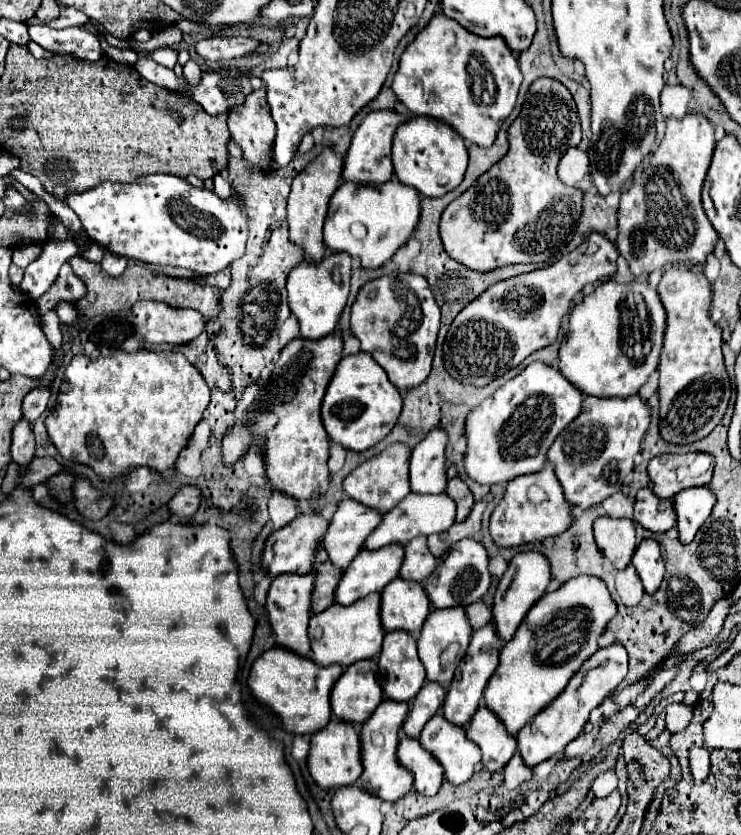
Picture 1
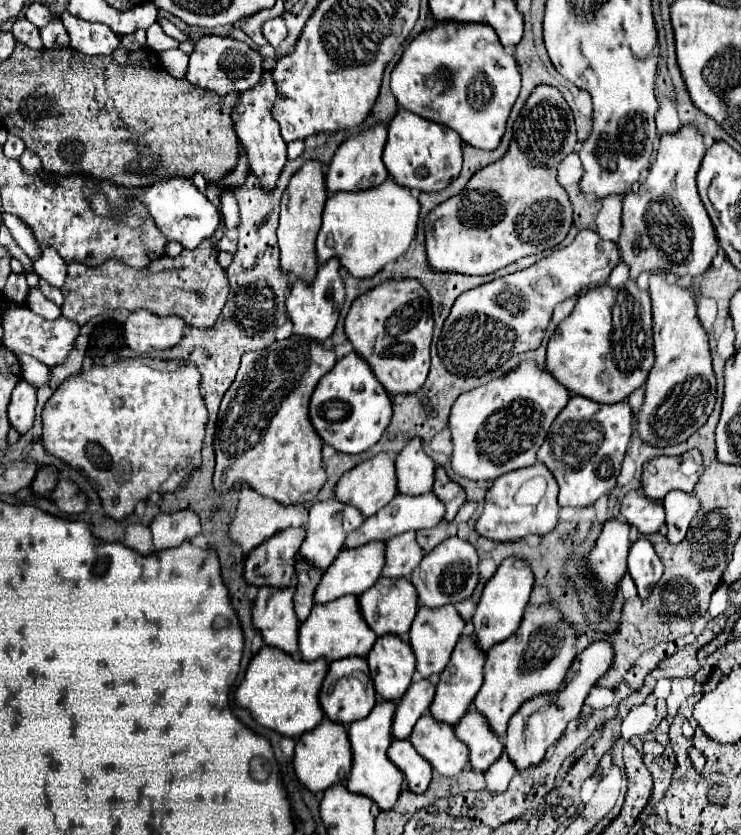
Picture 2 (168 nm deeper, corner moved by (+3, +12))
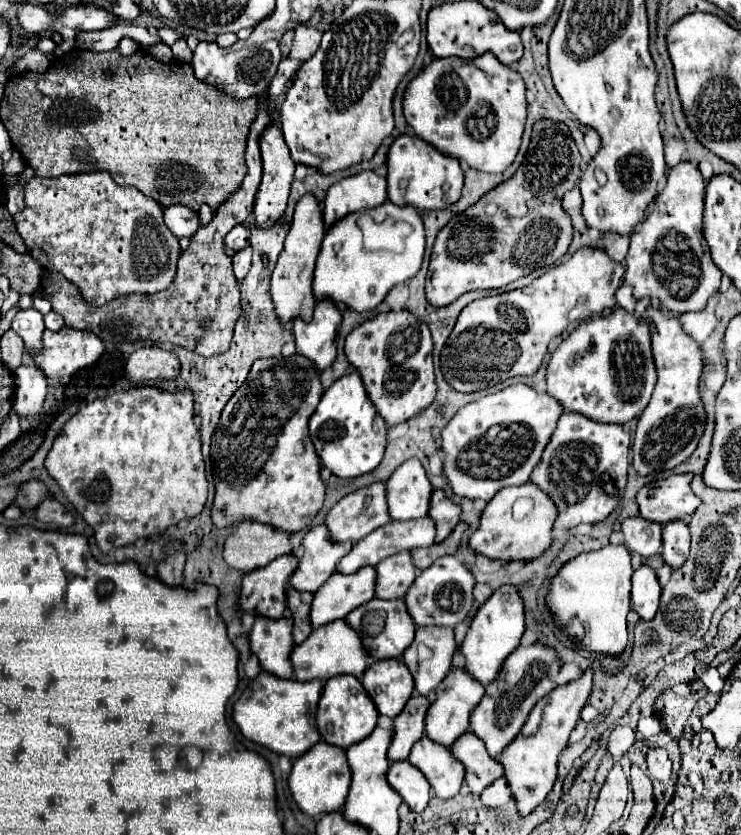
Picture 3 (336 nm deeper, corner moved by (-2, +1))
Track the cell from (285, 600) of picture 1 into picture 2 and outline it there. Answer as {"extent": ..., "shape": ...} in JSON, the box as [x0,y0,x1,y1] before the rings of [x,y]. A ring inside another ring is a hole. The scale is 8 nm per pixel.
{"extent":[253,588,299,656],"shape":[[[259,588],[259,594],[253,602],[253,626],[261,632],[261,638],[267,646],[297,656],[299,620],[293,610],[293,594],[293,588],[287,588],[287,592]]]}

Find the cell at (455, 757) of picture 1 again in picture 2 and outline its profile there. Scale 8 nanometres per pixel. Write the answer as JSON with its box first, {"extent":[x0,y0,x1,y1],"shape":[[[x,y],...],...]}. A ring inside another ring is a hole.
{"extent":[409,714,467,776],"shape":[[[431,714],[417,720],[409,742],[441,776],[457,776],[467,768],[467,750],[457,742],[453,728],[435,722]]]}

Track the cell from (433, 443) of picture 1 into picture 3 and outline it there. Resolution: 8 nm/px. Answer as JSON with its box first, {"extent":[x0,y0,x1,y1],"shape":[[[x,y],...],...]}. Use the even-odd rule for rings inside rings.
{"extent":[386,457,432,521],"shape":[[[414,457],[402,463],[386,483],[386,497],[390,517],[398,521],[418,519],[428,515],[432,485],[422,463]]]}

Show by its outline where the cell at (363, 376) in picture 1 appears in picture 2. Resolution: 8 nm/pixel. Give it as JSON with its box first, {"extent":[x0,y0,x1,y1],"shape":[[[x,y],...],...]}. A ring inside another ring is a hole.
{"extent":[309,352,391,454],"shape":[[[355,352],[341,358],[333,370],[319,380],[309,404],[309,420],[315,432],[325,444],[343,454],[359,454],[377,444],[383,430],[391,422],[391,414],[391,396],[379,388],[379,380],[371,376],[371,368],[367,368],[363,358]]]}

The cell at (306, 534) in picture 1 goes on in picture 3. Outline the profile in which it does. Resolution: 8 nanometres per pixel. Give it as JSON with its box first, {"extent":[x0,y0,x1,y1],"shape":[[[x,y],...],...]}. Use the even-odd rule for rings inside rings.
{"extent":[238,553,298,619],"shape":[[[288,553],[244,575],[238,607],[242,611],[256,609],[258,615],[272,617],[272,619],[282,617],[288,607],[286,589],[288,589],[290,575],[296,569],[296,563],[298,557],[294,553]]]}

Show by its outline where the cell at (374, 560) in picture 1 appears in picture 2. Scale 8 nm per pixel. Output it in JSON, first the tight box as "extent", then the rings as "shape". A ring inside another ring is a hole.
{"extent":[313,542,385,604],"shape":[[[371,542],[371,544],[359,546],[355,550],[341,550],[341,554],[335,558],[335,562],[323,572],[323,578],[315,590],[313,600],[317,604],[325,604],[325,602],[337,600],[347,594],[359,594],[359,592],[363,592],[363,588],[371,588],[371,584],[375,584],[375,580],[379,580],[383,564],[385,564],[383,542]]]}

